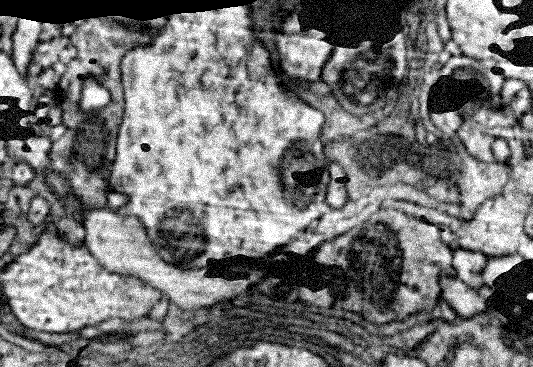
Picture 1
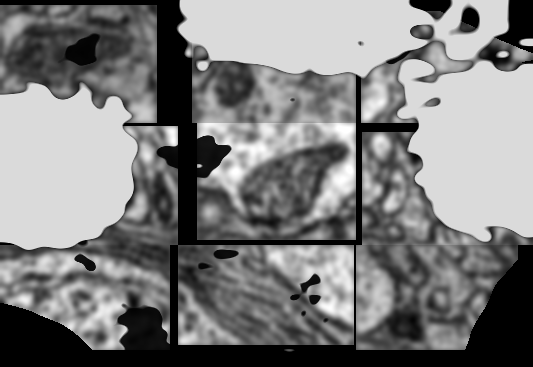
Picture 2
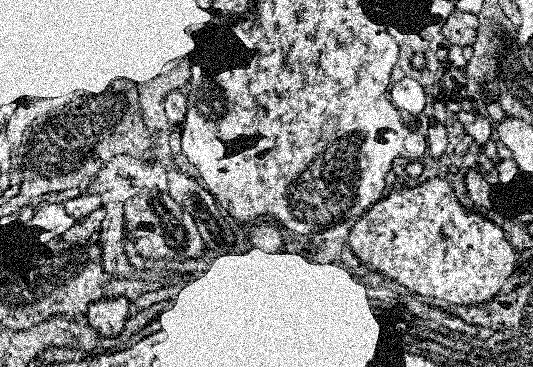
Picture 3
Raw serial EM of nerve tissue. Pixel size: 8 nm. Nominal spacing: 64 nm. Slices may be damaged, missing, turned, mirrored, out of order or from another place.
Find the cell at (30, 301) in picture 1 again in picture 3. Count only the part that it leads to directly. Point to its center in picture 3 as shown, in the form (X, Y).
(421, 236)

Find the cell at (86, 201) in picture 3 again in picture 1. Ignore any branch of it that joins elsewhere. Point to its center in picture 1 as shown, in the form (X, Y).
(470, 265)

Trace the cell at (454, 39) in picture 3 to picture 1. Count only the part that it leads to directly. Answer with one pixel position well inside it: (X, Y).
(62, 51)

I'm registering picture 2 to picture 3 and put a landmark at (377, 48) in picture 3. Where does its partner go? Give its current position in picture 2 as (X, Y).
(369, 92)

